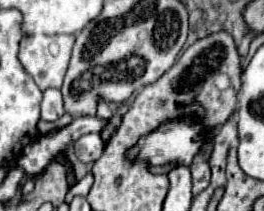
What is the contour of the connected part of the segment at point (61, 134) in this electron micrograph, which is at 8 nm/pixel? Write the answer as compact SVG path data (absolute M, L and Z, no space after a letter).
M81 116L81 118L75 118L69 126L57 130L55 134L41 136L33 144L25 146L19 154L19 160L23 160L25 176L41 174L49 166L49 162L57 154L71 148L79 136L83 136L87 132L101 132L107 128L107 124L109 124L109 120L103 120L99 116Z

